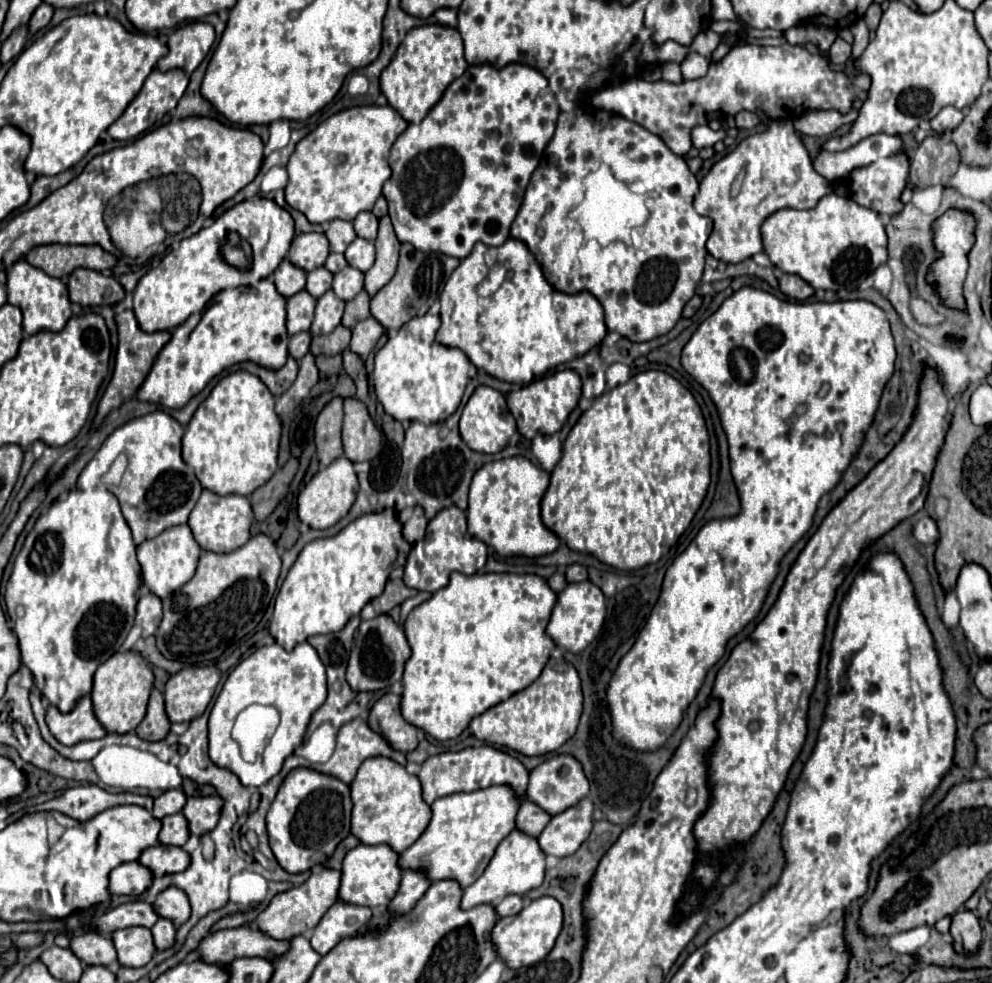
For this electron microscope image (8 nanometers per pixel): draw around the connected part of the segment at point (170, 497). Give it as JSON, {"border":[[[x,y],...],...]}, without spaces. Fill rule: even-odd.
{"border":[[[152,412],[140,418],[126,422],[116,428],[94,454],[94,458],[86,464],[86,468],[78,476],[78,488],[86,490],[88,486],[98,486],[100,476],[108,472],[112,460],[118,454],[128,456],[128,468],[118,486],[110,486],[108,490],[118,498],[122,506],[124,520],[128,522],[134,542],[142,544],[144,540],[156,538],[162,530],[178,524],[186,524],[194,504],[200,498],[202,486],[194,474],[194,470],[182,460],[180,442],[184,428],[166,412]]]}

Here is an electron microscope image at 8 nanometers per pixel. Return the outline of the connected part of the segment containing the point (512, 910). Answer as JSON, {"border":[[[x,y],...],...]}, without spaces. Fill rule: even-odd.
{"border":[[[506,896],[506,898],[502,898],[500,902],[496,902],[496,906],[494,906],[494,910],[496,910],[496,914],[500,916],[500,918],[504,918],[504,916],[514,916],[514,914],[518,914],[520,910],[522,910],[522,896]]]}

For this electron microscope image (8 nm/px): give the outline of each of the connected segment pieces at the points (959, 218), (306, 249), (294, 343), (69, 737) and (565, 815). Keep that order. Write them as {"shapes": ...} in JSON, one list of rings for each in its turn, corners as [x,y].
{"shapes":[[[[950,208],[946,210],[942,216],[938,216],[934,220],[934,248],[938,252],[936,260],[928,266],[928,274],[926,274],[926,282],[934,288],[936,296],[940,298],[940,302],[946,308],[954,308],[954,310],[966,310],[966,302],[962,296],[962,284],[966,278],[966,270],[968,270],[968,252],[972,250],[974,244],[974,232],[976,232],[976,218],[972,212],[968,210],[958,210],[958,208]]],[[[310,232],[310,234],[300,234],[294,238],[288,252],[288,260],[294,266],[302,268],[304,272],[310,272],[324,266],[328,254],[330,254],[330,248],[328,248],[326,236]]],[[[300,332],[300,334],[292,336],[290,342],[288,342],[288,354],[290,354],[294,360],[300,360],[300,358],[308,352],[310,342],[312,342],[312,336],[310,336],[308,332]]],[[[82,696],[68,714],[62,714],[56,706],[48,706],[46,724],[52,736],[64,746],[72,746],[84,740],[96,740],[106,734],[92,712],[90,696]]],[[[590,798],[580,800],[580,804],[552,816],[544,832],[538,836],[540,850],[546,856],[570,856],[580,848],[580,844],[590,836],[592,830],[592,802]]]]}

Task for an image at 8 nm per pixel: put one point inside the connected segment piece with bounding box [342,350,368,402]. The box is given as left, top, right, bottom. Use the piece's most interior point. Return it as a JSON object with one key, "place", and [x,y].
{"place":[354,367]}

